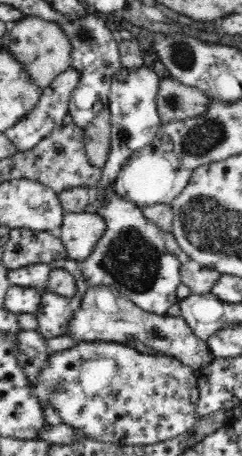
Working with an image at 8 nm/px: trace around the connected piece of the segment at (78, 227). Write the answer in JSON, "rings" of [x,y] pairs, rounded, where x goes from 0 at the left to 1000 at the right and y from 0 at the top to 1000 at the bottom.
{"rings":[[[355,461],[335,467],[269,467],[236,513],[273,539],[281,566],[298,572],[335,572],[384,553],[426,509],[426,476]]]}

